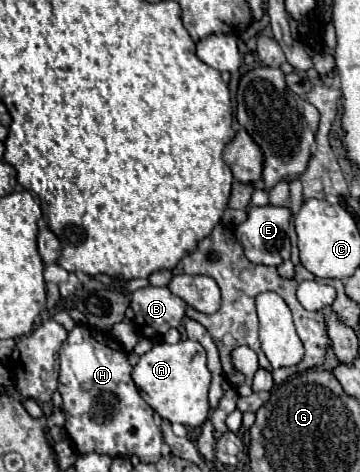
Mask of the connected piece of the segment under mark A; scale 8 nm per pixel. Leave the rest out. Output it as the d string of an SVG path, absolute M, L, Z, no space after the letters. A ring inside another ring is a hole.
M187 339L175 345L157 343L151 351L141 355L139 363L133 367L133 381L143 401L171 423L199 427L209 417L207 393L211 385L211 373L205 365L205 349L197 341Z

